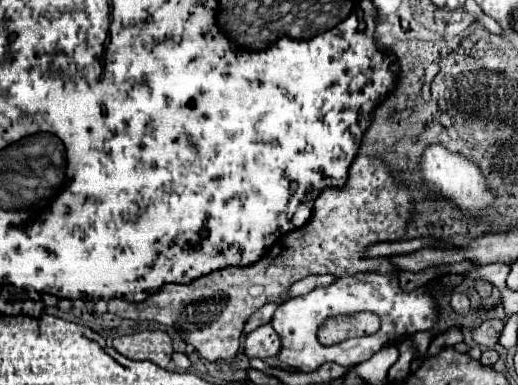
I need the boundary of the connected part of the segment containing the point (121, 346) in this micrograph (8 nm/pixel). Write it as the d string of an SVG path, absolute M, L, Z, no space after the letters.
M140 331L114 339L114 349L128 359L152 361L168 367L172 361L172 339L166 331Z

